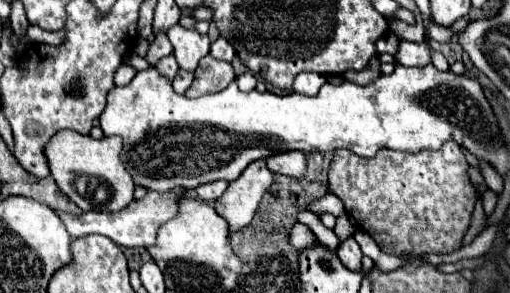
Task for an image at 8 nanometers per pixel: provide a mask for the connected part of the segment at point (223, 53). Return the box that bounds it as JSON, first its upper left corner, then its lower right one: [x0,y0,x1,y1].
[211,37,235,61]

